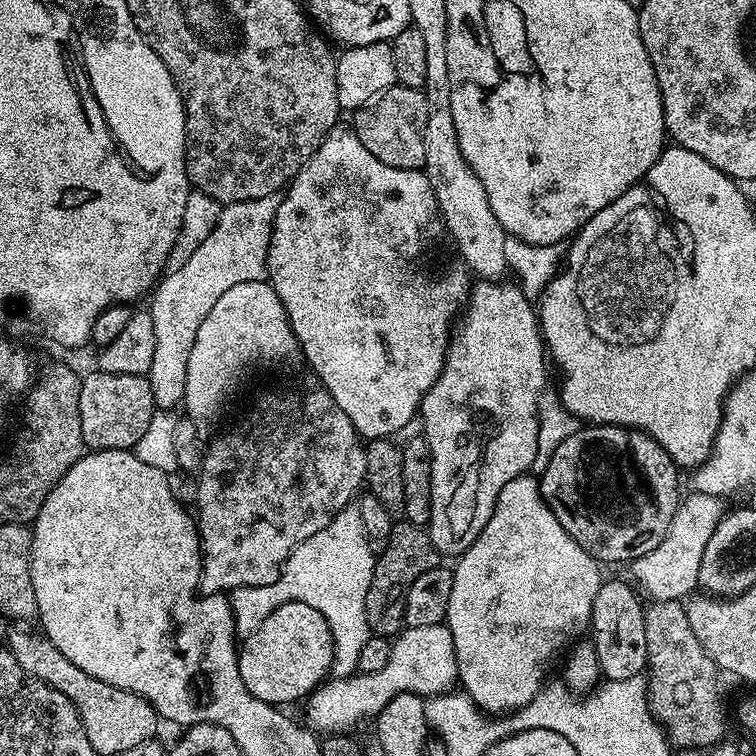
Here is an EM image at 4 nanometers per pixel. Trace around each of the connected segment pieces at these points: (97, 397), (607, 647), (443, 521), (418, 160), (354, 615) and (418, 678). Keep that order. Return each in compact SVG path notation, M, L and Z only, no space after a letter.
M93 370L80 381L78 414L82 422L82 438L89 449L102 452L135 449L156 412L154 394L147 376Z
M605 579L598 594L594 594L590 642L596 647L596 653L600 655L601 673L610 680L634 678L641 675L648 666L645 605L640 604L641 597L633 592L620 580Z
M480 280L471 285L462 319L448 346L442 374L438 374L420 403L419 415L422 420L424 416L422 432L432 451L430 518L426 531L445 557L463 556L474 538L482 534L486 522L490 522L502 486L525 475L540 456L540 397L550 368L544 335L540 333L540 317L533 301L519 283L504 283Z
M393 86L369 104L355 109L350 127L358 142L386 166L423 169L426 158L426 109L423 89Z
M355 506L343 508L336 517L314 538L306 538L290 554L280 570L280 576L266 586L235 588L230 593L232 613L237 625L244 626L248 616L269 616L275 608L286 602L306 602L314 606L330 626L336 660L355 661L369 638L366 618L366 590L370 590L370 578L374 574L376 556L366 546L366 534L362 534L362 517Z
M447 623L438 626L414 626L413 628L405 627L392 640L392 649L390 650L390 662L386 662L386 666L382 666L382 670L378 670L374 674L351 674L345 680L332 680L320 685L313 691L312 695L307 697L308 704L308 720L307 727L315 730L320 734L344 734L355 724L360 724L363 720L371 721L386 706L386 702L390 702L390 698L394 698L403 692L412 692L416 696L430 697L436 696L440 692L447 692L457 683L456 679L456 659L454 658L454 644L452 635L448 629Z

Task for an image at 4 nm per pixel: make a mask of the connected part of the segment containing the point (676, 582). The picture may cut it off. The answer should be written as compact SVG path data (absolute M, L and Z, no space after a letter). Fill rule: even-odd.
M692 492L688 497L686 496L676 505L670 530L666 530L666 538L662 538L662 542L658 542L658 546L654 546L650 554L642 554L642 558L631 561L630 564L633 578L640 583L639 591L645 597L652 596L648 598L653 601L683 601L697 589L700 581L698 570L702 566L702 550L706 550L706 542L710 542L710 534L714 534L718 522L726 514L725 501L721 497L701 492Z

